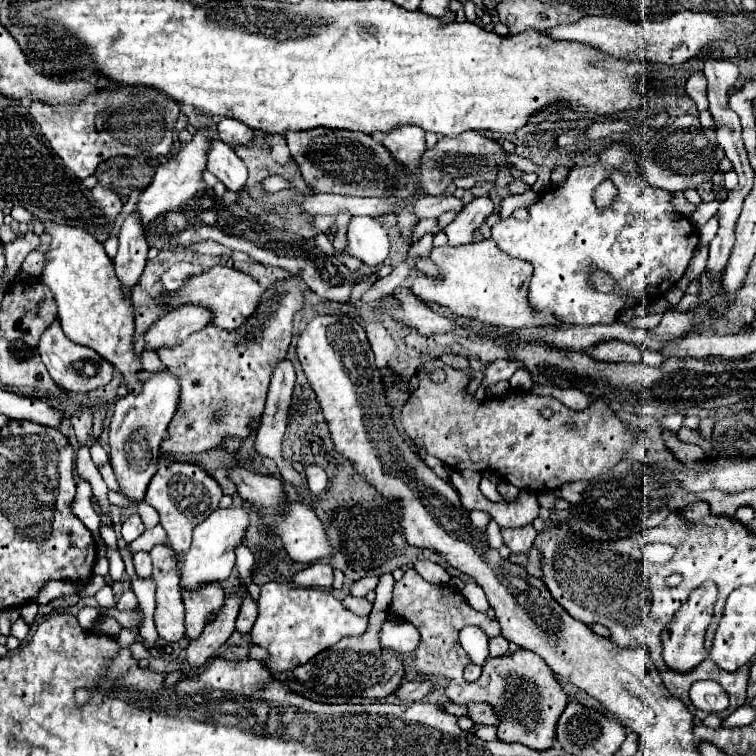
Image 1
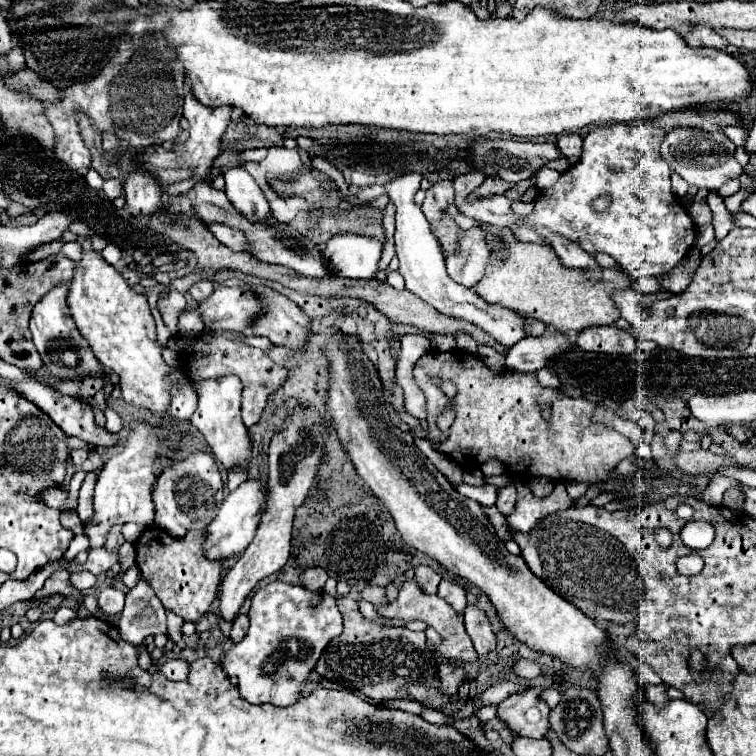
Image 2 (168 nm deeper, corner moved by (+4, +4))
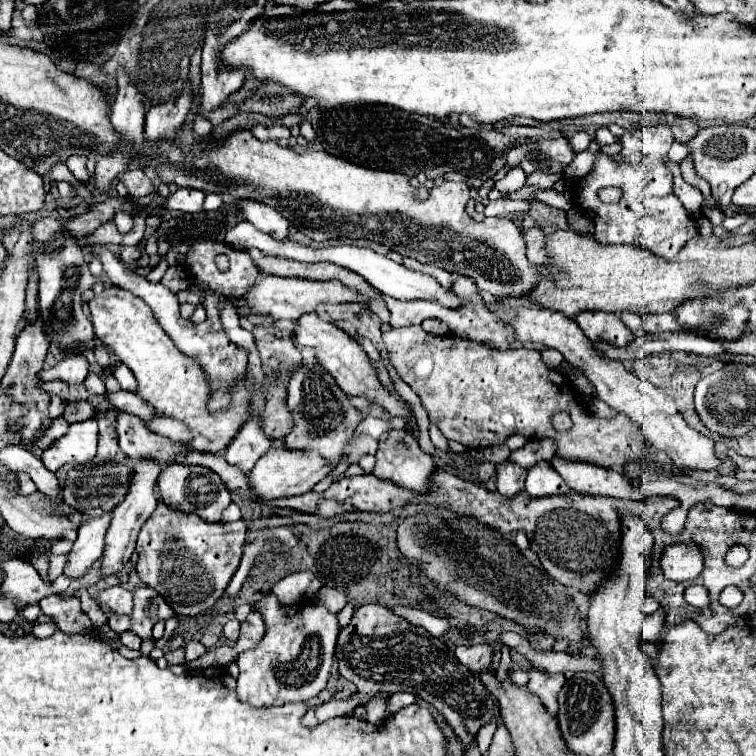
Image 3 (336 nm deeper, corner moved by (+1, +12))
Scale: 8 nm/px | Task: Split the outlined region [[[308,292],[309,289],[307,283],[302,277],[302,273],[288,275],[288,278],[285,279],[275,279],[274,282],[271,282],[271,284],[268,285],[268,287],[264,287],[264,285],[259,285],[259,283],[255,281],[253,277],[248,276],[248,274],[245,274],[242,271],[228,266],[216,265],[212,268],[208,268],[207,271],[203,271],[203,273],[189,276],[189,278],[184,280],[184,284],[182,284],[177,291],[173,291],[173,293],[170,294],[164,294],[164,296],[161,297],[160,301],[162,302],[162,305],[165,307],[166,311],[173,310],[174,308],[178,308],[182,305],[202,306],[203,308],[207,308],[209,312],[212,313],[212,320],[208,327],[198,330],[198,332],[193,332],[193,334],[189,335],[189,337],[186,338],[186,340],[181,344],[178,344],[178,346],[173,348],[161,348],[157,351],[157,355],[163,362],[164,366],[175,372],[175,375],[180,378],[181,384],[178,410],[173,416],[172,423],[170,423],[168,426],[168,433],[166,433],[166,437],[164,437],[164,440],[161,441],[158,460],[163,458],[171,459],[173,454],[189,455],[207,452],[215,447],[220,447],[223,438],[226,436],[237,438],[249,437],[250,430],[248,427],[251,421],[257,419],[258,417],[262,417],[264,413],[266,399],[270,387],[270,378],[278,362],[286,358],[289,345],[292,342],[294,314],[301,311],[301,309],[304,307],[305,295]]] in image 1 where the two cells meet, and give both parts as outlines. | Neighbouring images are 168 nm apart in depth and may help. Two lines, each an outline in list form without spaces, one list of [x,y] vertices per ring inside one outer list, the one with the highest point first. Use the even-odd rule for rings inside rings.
[[[216,265],[203,273],[189,276],[184,284],[170,294],[164,294],[160,301],[166,311],[173,310],[182,305],[196,305],[207,308],[212,313],[210,327],[222,330],[235,330],[240,328],[246,318],[253,314],[259,300],[266,291],[264,285],[259,285],[253,277],[234,268]]]
[[[302,273],[288,275],[285,279],[275,279],[263,292],[257,308],[246,318],[240,328],[222,330],[205,327],[193,332],[185,341],[173,348],[161,348],[157,355],[164,366],[175,372],[180,378],[181,394],[178,410],[168,433],[161,441],[159,458],[171,459],[173,454],[201,454],[220,447],[226,436],[249,437],[248,429],[252,420],[262,417],[270,387],[270,378],[279,361],[286,358],[293,336],[293,318],[304,307],[305,295],[309,292]]]

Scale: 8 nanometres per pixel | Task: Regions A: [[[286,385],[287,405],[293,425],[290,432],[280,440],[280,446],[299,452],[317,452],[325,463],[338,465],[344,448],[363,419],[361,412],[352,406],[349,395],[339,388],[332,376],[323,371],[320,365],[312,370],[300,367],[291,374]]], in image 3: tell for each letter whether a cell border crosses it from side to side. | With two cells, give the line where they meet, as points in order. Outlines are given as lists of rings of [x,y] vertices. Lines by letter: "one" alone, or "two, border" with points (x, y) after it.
A: one

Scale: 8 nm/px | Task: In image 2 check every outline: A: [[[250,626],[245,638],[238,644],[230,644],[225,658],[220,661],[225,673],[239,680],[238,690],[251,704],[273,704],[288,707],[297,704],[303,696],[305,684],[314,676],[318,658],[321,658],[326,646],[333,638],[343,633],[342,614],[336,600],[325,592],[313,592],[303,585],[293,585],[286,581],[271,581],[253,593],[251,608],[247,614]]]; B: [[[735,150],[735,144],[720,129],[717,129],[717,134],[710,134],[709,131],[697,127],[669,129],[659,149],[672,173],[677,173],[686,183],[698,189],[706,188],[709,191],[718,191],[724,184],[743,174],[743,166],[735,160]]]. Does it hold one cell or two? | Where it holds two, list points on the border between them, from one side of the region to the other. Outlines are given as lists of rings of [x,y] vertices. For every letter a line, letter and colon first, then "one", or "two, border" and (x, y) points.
A: one
B: one

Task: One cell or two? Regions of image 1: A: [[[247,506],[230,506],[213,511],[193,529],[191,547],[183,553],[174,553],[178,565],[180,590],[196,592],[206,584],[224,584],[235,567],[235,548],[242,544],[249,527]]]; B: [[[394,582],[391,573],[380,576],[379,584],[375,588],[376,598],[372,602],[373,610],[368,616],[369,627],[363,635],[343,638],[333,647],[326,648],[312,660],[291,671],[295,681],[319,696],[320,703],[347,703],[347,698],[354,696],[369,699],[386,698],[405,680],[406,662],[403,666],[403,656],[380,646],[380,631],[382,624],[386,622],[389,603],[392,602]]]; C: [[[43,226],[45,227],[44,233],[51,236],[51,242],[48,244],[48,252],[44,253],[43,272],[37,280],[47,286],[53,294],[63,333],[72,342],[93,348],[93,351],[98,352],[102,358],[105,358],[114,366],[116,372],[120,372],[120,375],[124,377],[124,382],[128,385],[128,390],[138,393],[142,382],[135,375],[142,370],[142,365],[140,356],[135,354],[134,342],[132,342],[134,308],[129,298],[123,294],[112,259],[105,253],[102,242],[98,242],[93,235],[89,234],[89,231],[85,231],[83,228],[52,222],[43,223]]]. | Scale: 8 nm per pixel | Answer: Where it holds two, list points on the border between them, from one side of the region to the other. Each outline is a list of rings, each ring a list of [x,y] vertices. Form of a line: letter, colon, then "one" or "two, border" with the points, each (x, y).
A: one
B: one
C: one

